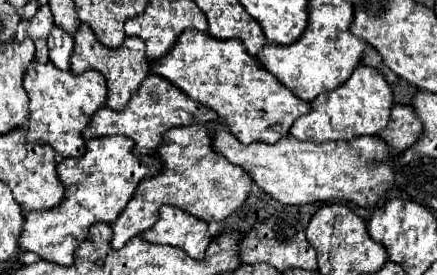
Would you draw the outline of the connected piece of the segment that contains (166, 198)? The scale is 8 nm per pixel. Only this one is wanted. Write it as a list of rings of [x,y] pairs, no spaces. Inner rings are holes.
[[[204,124],[178,126],[164,132],[162,144],[156,148],[156,158],[162,164],[160,174],[148,176],[138,184],[134,198],[126,204],[118,220],[112,224],[114,236],[110,244],[116,250],[122,248],[130,238],[140,236],[144,230],[148,230],[156,222],[158,208],[162,204],[178,206],[204,222],[220,222],[242,206],[254,184],[240,166],[230,164],[226,158],[212,150],[212,134]]]

